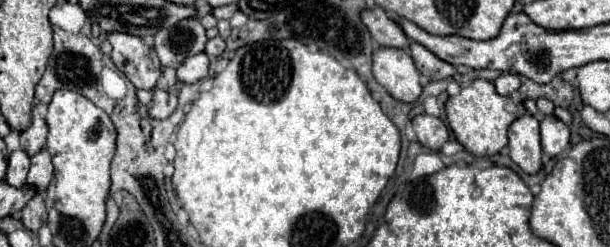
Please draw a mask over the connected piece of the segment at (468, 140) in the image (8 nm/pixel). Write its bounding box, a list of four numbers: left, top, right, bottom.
[446,78,526,156]

